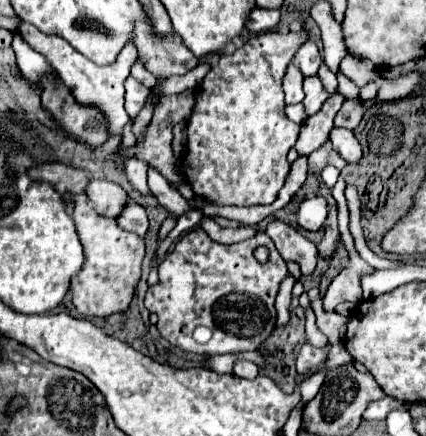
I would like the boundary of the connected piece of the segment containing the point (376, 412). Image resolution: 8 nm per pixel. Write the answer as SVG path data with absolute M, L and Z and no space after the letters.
M382 398L378 402L370 402L368 410L364 412L364 418L366 420L384 420L388 412L392 410L408 410L408 404L404 402L398 402L398 400L392 400L392 398Z

